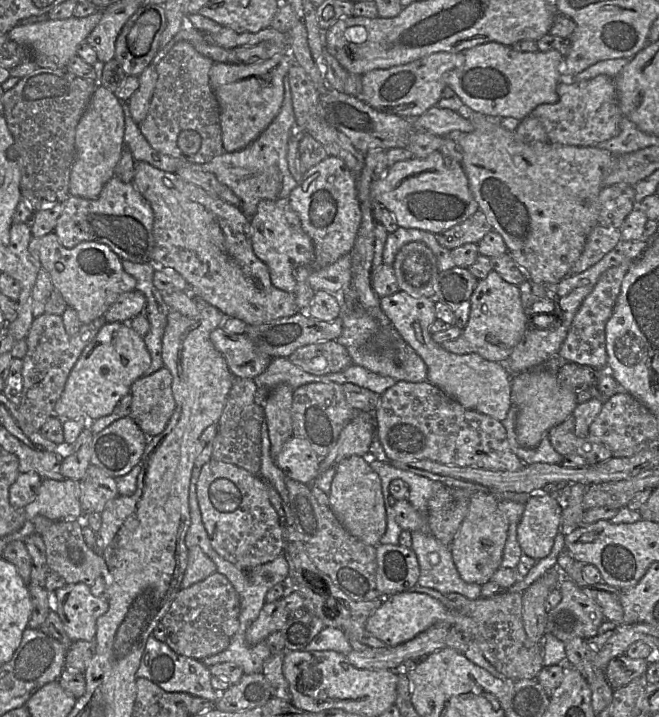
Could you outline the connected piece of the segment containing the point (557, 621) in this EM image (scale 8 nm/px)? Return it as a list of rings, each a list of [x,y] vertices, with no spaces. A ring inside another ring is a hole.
[[[562,577],[559,590],[561,601],[547,613],[546,632],[554,635],[562,642],[567,642],[575,637],[596,636],[600,624],[606,620],[601,607],[568,577]]]

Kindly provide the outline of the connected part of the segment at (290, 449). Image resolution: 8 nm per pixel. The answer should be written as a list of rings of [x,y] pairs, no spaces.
[[[292,436],[275,458],[275,464],[295,481],[311,484],[320,474],[320,457],[309,442]]]

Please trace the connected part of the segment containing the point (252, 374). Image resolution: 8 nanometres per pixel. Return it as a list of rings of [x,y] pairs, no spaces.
[[[218,327],[211,332],[210,340],[235,377],[255,378],[265,371],[272,360],[272,357],[259,351],[245,333],[231,334]]]

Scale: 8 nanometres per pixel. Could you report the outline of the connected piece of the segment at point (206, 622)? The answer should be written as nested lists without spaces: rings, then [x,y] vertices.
[[[215,572],[204,580],[188,588],[179,590],[169,609],[160,621],[165,627],[165,643],[177,654],[198,660],[218,654],[227,649],[230,644],[230,638],[223,632],[222,624],[228,619],[238,618],[239,612],[240,599],[235,588],[227,577],[221,573]]]

